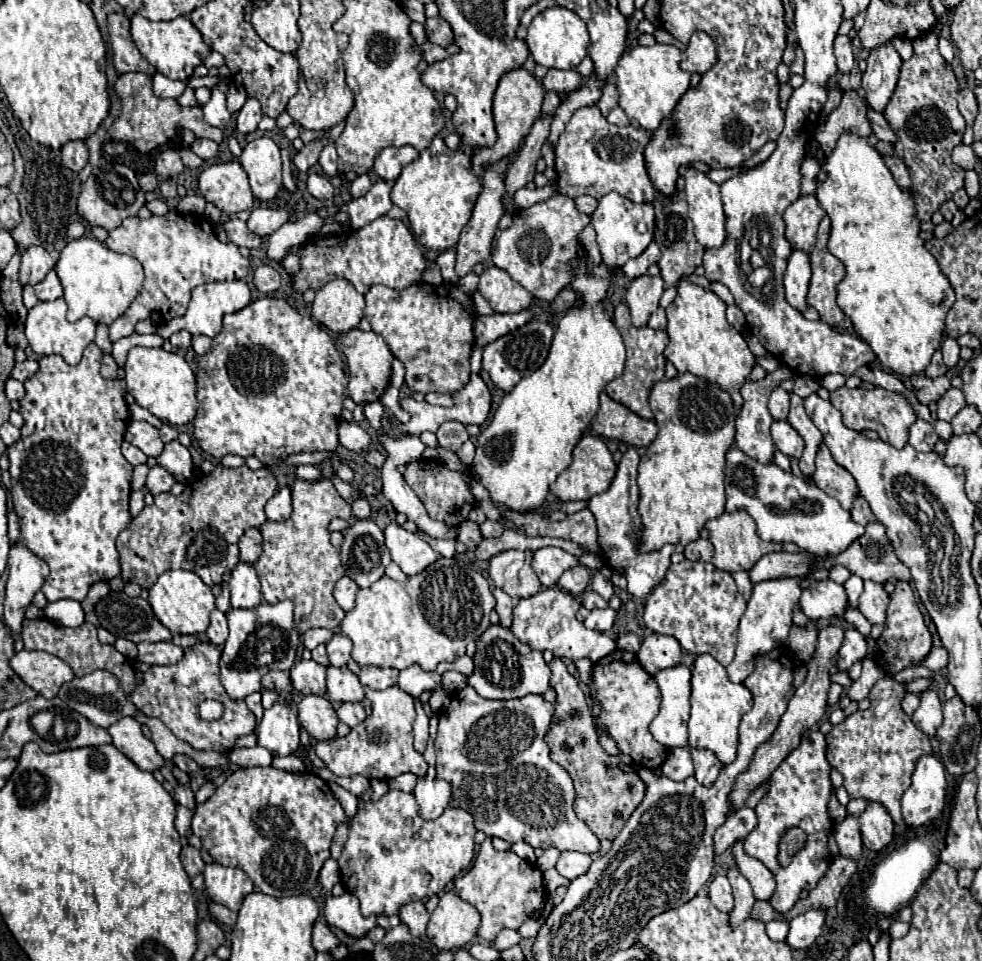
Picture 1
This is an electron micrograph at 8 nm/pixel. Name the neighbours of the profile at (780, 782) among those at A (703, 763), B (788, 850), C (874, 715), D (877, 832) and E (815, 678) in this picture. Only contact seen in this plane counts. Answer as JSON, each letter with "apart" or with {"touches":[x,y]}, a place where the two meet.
{"A":"apart","B":{"touches":[796,852]},"C":{"touches":[825,753]},"D":"apart","E":{"touches":[789,752]}}

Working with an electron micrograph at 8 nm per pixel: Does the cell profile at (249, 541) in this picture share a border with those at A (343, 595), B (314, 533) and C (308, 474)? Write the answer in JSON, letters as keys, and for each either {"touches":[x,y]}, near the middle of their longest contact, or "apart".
{"A":"apart","B":{"touches":[261,545]},"C":"apart"}

